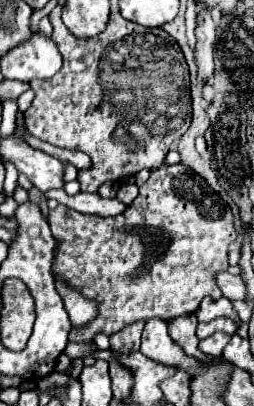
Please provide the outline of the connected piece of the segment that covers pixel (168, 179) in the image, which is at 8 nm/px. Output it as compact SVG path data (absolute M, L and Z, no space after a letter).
M173 164L173 166L161 166L157 170L151 172L149 180L139 188L139 196L135 198L135 202L119 216L113 216L113 218L101 218L101 216L89 216L89 214L79 214L63 204L59 204L55 210L51 210L49 214L49 226L51 226L51 232L55 238L61 240L61 246L59 246L59 254L53 262L53 270L59 272L73 288L77 288L79 292L83 292L85 296L89 298L95 298L97 304L99 304L99 316L85 328L79 328L79 330L73 330L71 332L71 342L85 342L85 340L93 340L97 332L105 332L107 336L119 332L121 328L137 322L137 320L149 320L149 318L161 318L165 322L169 322L171 318L177 318L177 316L183 316L183 314L193 314L197 308L199 308L199 302L205 298L205 296L211 296L211 298L221 298L221 290L215 282L215 276L219 272L225 272L229 268L229 258L227 258L227 252L229 252L229 246L231 242L235 242L237 238L237 230L235 230L235 224L233 224L233 212L231 212L231 206L225 204L209 186L203 178L199 178L199 174L195 174L191 168L183 166L183 164Z

